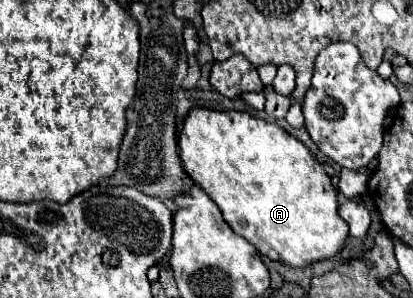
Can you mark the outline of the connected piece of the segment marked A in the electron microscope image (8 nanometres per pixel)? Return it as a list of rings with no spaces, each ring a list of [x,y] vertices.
[[[192,109],[178,131],[178,155],[184,171],[198,183],[206,195],[218,205],[226,223],[234,233],[250,241],[262,255],[290,267],[306,267],[324,259],[336,257],[350,233],[344,219],[338,215],[338,191],[324,171],[324,165],[308,147],[286,133],[276,123],[252,117],[244,111],[210,111]]]

